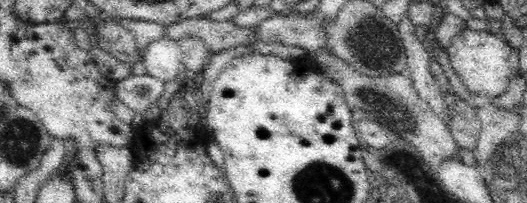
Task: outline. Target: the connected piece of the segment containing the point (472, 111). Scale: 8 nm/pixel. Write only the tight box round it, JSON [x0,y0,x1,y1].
[449,100,481,151]

